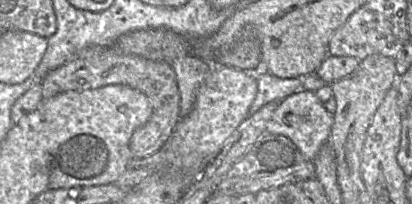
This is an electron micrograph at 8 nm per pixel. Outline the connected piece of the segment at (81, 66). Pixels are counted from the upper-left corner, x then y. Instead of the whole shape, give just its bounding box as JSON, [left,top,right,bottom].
[41,44,180,158]

